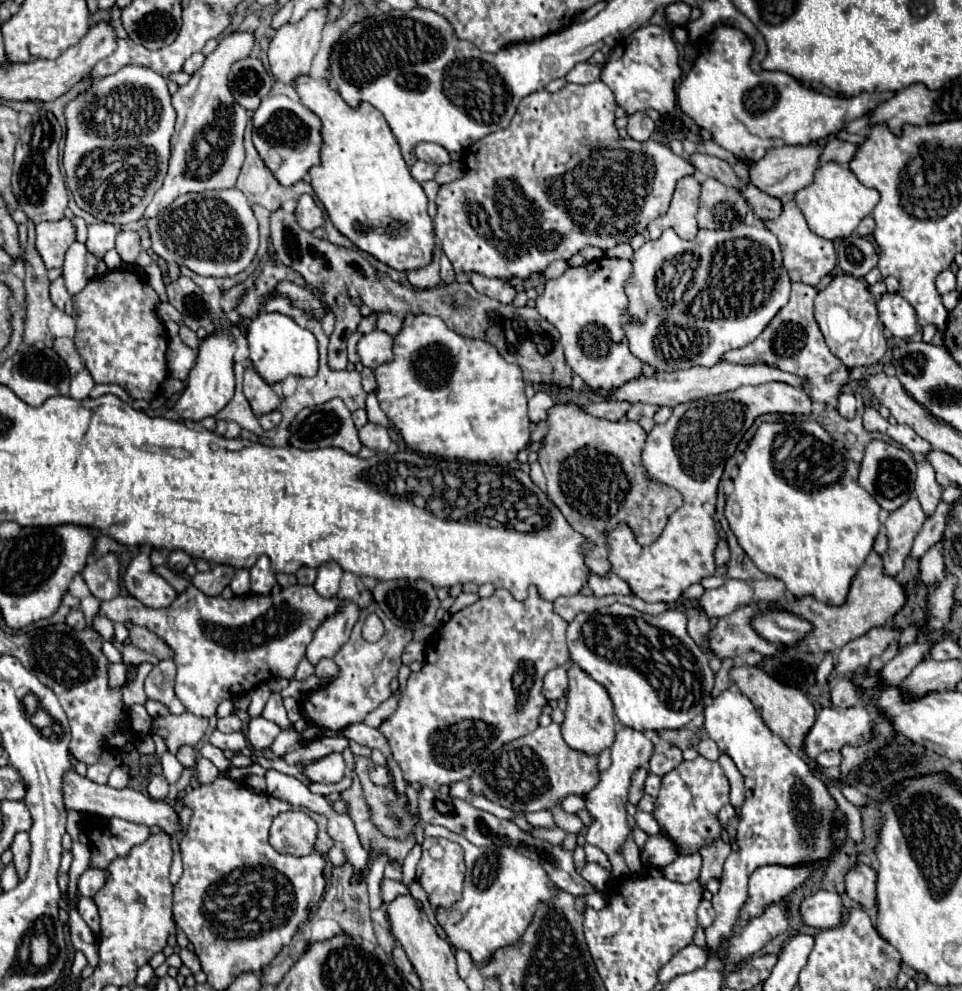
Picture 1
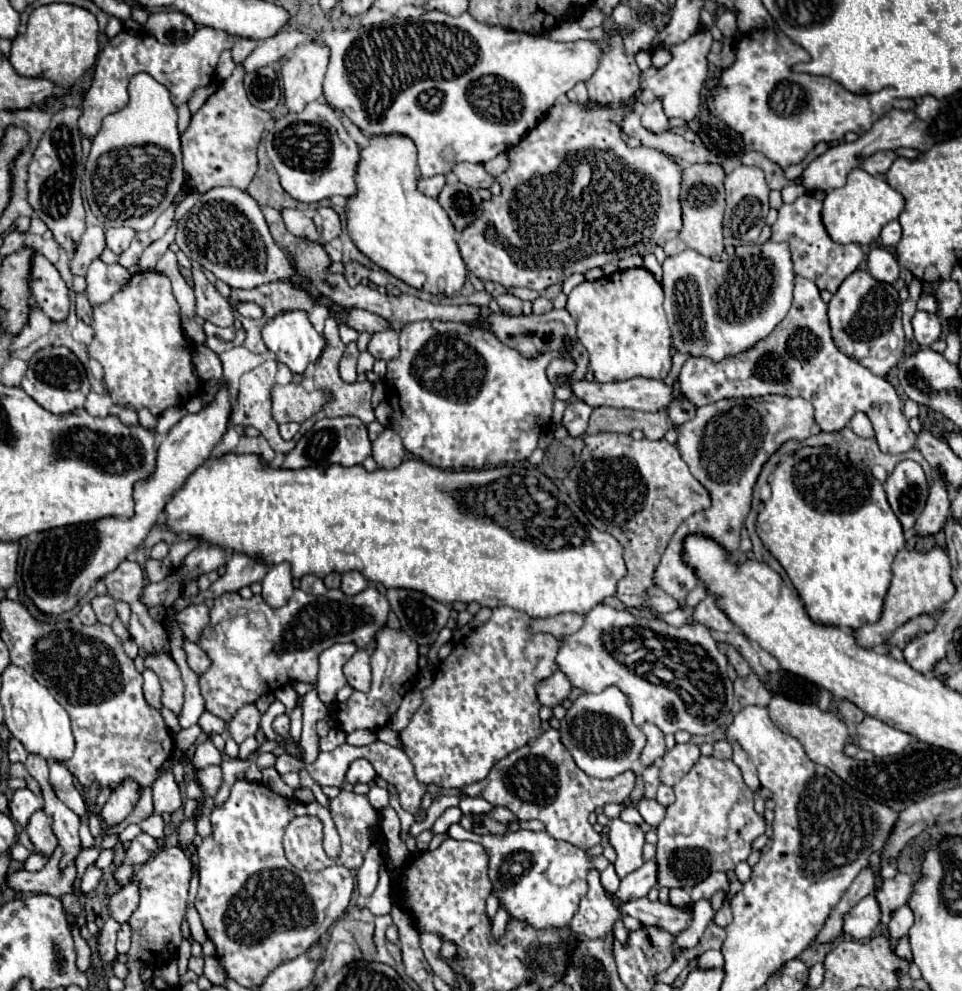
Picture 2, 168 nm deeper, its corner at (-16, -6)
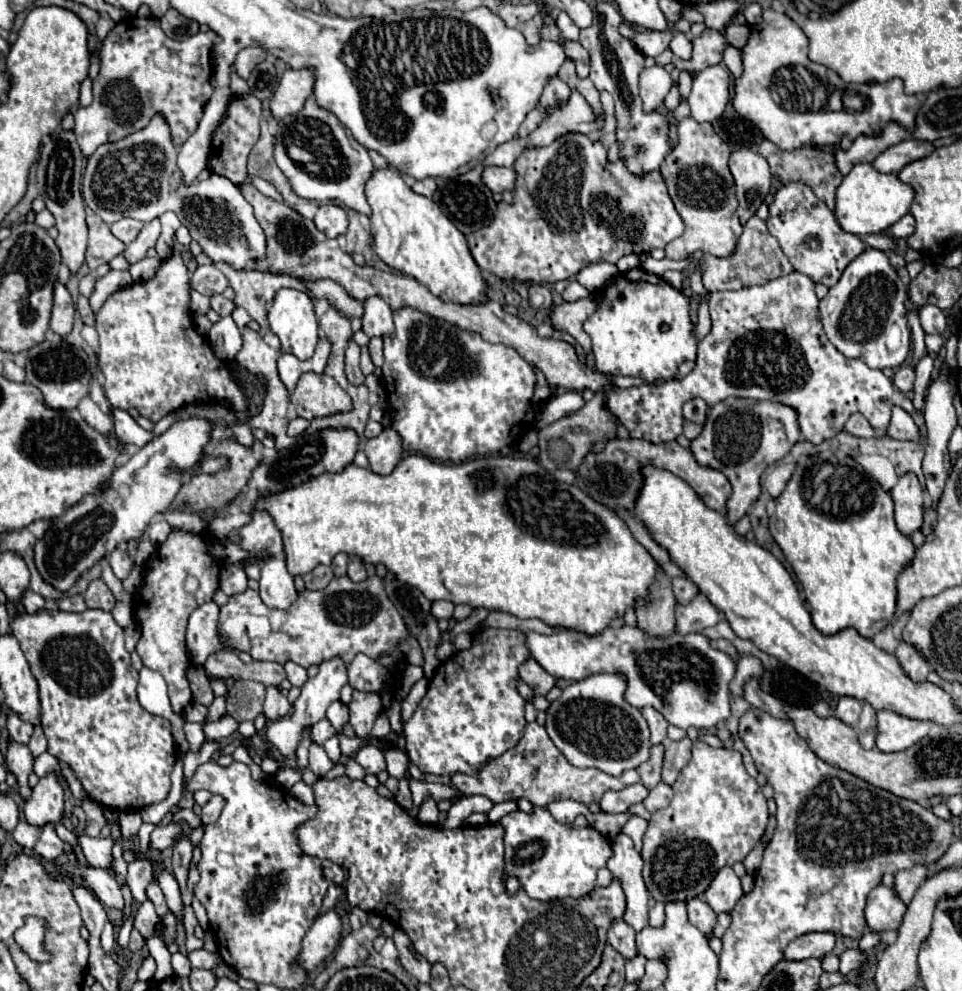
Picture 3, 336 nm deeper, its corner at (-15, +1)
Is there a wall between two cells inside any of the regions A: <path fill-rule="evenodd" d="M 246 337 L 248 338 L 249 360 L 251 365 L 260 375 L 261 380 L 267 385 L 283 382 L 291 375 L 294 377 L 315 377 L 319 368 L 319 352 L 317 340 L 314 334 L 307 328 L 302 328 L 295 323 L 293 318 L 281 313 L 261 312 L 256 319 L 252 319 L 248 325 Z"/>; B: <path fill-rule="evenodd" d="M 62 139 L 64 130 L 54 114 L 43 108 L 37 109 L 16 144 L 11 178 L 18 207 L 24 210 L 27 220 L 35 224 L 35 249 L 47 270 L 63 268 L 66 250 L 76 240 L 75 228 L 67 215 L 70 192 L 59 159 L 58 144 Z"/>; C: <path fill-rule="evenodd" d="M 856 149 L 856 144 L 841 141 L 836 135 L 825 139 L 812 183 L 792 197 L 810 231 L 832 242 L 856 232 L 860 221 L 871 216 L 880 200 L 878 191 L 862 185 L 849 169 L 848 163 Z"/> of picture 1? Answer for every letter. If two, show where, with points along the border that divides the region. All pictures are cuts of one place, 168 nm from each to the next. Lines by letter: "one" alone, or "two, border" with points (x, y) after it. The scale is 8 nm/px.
A: one
B: two, border (66, 215), (57, 220), (41, 220), (35, 224)
C: two, border (819, 164), (832, 161), (847, 166)

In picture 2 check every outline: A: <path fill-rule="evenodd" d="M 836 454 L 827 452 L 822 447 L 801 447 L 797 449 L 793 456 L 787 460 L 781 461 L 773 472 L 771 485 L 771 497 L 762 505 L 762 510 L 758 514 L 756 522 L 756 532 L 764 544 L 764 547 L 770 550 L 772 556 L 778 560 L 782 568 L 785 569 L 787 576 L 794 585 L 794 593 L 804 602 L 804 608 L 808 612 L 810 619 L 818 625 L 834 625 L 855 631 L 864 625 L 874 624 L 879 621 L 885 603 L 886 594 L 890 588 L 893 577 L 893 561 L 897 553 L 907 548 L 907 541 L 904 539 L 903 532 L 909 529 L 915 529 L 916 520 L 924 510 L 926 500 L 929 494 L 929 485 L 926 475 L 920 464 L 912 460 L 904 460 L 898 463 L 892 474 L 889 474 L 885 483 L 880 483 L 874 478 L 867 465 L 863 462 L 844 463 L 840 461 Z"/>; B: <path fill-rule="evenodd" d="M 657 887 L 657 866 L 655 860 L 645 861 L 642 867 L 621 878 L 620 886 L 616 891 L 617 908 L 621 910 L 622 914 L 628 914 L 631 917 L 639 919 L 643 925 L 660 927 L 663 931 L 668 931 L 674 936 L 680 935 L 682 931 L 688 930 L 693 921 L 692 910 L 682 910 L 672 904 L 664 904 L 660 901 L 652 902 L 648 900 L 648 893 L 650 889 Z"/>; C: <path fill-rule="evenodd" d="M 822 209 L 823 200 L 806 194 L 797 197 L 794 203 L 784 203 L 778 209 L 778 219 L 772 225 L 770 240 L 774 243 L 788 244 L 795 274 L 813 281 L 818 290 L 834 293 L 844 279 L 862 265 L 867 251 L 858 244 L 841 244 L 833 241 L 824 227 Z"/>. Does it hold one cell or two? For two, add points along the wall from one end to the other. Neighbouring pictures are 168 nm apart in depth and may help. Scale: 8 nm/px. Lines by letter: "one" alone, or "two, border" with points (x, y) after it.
A: two, border (883, 484), (886, 500), (903, 531)
B: two, border (646, 897), (642, 896), (627, 901), (620, 908)
C: one

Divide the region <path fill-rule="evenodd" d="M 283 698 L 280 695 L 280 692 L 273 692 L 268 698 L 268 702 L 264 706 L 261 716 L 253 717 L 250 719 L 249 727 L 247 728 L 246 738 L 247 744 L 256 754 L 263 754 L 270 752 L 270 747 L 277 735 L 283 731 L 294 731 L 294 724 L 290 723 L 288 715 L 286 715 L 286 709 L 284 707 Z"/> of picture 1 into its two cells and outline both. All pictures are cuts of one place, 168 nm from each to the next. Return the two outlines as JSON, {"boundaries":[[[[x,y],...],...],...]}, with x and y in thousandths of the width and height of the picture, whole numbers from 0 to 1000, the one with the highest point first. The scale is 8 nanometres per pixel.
{"boundaries":[[[[284,698],[279,704],[279,708],[274,712],[271,723],[283,730],[287,730],[294,738],[306,738],[306,731],[301,730],[297,715],[295,713],[294,704],[291,698]]],[[[272,723],[263,724],[255,739],[257,751],[266,761],[279,760],[285,746],[291,739],[292,736],[287,730],[283,730]]]]}

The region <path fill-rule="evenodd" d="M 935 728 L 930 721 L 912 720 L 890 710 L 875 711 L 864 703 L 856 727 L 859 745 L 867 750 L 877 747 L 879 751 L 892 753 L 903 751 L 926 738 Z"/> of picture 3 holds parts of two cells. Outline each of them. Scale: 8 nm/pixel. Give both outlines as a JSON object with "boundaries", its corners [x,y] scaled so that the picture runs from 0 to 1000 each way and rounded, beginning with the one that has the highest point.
{"boundaries":[[[[898,709],[894,726],[890,734],[890,740],[893,752],[901,757],[906,757],[910,754],[911,743],[911,717],[904,710]]],[[[925,716],[911,717],[910,754],[916,759],[939,758],[963,745],[972,735],[967,728],[948,727]]]]}

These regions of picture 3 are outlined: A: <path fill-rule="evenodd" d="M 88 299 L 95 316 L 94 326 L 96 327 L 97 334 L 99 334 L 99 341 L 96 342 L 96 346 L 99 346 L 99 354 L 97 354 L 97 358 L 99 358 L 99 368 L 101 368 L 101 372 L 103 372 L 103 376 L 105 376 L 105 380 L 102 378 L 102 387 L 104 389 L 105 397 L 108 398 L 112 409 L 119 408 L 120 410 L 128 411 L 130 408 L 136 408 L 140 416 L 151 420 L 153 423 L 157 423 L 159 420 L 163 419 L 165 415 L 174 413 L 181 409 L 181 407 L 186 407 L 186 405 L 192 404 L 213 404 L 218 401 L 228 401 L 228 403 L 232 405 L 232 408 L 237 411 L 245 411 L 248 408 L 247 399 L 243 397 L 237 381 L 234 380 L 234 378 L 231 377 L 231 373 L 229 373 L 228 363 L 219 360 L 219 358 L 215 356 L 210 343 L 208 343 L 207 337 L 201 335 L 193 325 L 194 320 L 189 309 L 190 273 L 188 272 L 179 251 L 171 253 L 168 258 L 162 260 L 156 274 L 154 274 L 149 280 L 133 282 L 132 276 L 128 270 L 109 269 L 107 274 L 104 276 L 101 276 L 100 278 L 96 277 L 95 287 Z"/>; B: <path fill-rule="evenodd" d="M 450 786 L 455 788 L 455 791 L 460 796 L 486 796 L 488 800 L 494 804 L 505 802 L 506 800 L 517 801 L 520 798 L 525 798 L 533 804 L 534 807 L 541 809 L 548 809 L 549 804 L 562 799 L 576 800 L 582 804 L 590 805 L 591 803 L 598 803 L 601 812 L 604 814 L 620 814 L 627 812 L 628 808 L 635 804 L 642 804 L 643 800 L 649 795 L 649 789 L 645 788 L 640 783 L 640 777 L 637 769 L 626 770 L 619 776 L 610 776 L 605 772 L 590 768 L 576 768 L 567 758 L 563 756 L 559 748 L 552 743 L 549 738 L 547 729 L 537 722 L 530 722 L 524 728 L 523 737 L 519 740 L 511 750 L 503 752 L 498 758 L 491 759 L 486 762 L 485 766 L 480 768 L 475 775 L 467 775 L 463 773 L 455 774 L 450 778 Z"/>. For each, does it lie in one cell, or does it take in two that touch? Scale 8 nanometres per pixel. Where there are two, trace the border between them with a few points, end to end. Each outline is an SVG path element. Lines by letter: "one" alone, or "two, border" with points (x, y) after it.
A: two, border (133, 282), (117, 289), (94, 313)
B: two, border (639, 783), (633, 783), (621, 789), (608, 790), (602, 795), (598, 803)

